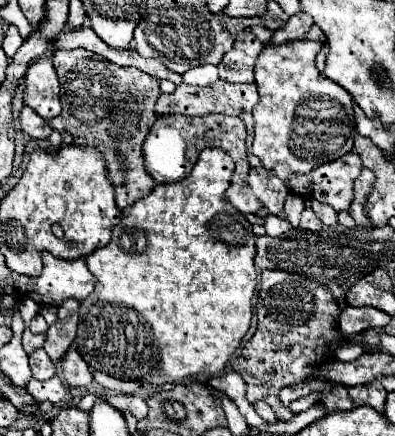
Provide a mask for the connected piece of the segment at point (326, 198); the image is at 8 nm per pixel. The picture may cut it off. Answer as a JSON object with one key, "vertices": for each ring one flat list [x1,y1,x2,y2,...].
{"vertices":[[350,151,334,163,316,167,310,175,296,175,288,181,288,187,304,199,316,199,336,211,348,211,354,201,354,179,362,173,362,169,364,165,360,155]]}

